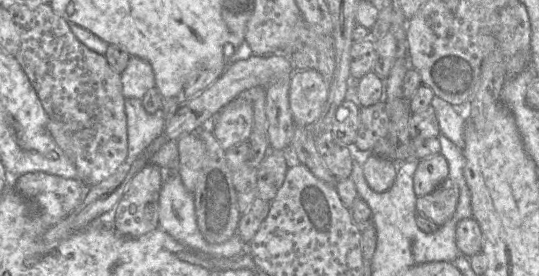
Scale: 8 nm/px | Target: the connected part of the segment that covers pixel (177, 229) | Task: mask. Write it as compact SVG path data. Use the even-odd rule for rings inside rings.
M176 172L164 176L158 199L158 224L163 232L176 241L207 256L233 258L248 250L248 244L243 242L237 233L221 244L210 244L203 238L197 227L193 194L185 188Z

